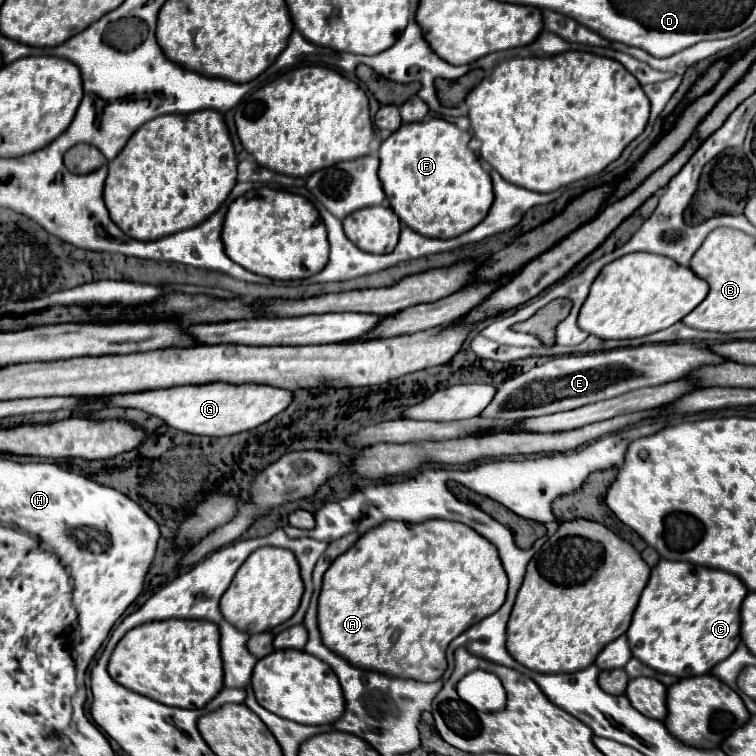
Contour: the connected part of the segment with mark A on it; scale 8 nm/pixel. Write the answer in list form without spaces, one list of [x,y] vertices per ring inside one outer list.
[[[385,520],[365,532],[323,576],[319,596],[323,644],[363,670],[375,670],[393,678],[435,682],[447,670],[445,650],[453,638],[475,622],[501,608],[507,594],[507,574],[497,548],[473,528],[449,520],[425,520],[419,524]]]

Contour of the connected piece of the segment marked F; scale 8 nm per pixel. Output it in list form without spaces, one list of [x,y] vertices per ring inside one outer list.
[[[441,118],[401,124],[397,132],[383,140],[379,148],[379,180],[391,208],[405,226],[411,226],[415,232],[429,238],[457,238],[459,234],[475,228],[487,216],[493,204],[493,186],[489,174],[481,168],[479,158],[469,150],[469,140],[469,132],[459,130],[455,124]]]

